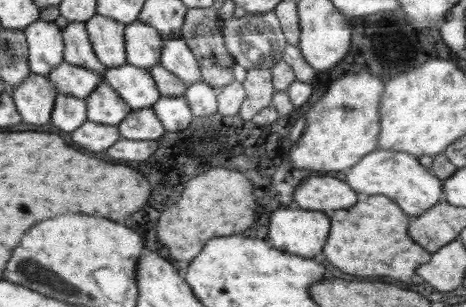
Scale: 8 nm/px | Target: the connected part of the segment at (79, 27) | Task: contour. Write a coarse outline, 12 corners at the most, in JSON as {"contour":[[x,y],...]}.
{"contour":[[85,22],[63,29],[66,61],[103,74],[96,57]]}

